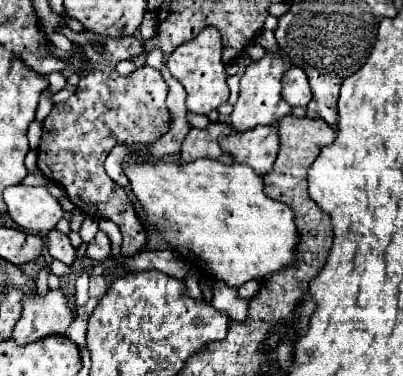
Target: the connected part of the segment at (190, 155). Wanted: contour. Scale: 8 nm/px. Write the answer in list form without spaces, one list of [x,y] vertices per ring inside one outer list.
[[[212,121],[206,129],[190,129],[186,139],[182,141],[182,163],[190,163],[200,157],[218,159],[222,155],[222,149],[218,145],[218,137],[232,133],[232,127],[220,121]]]

